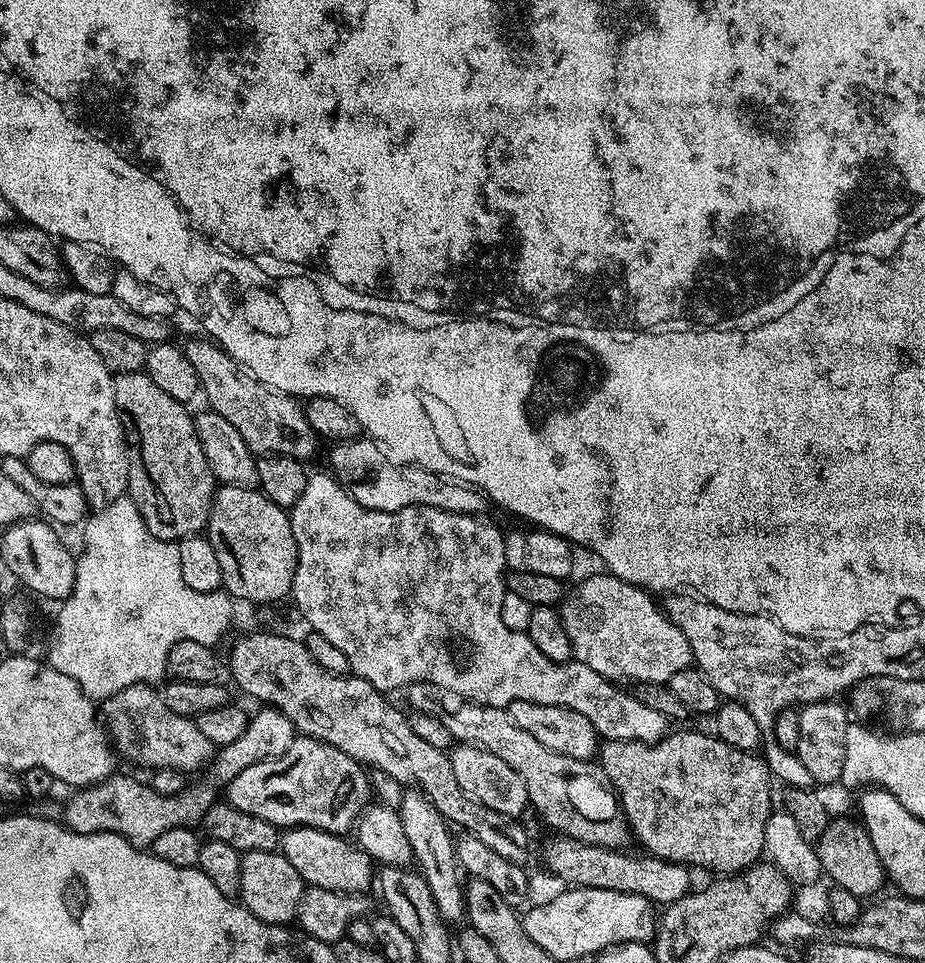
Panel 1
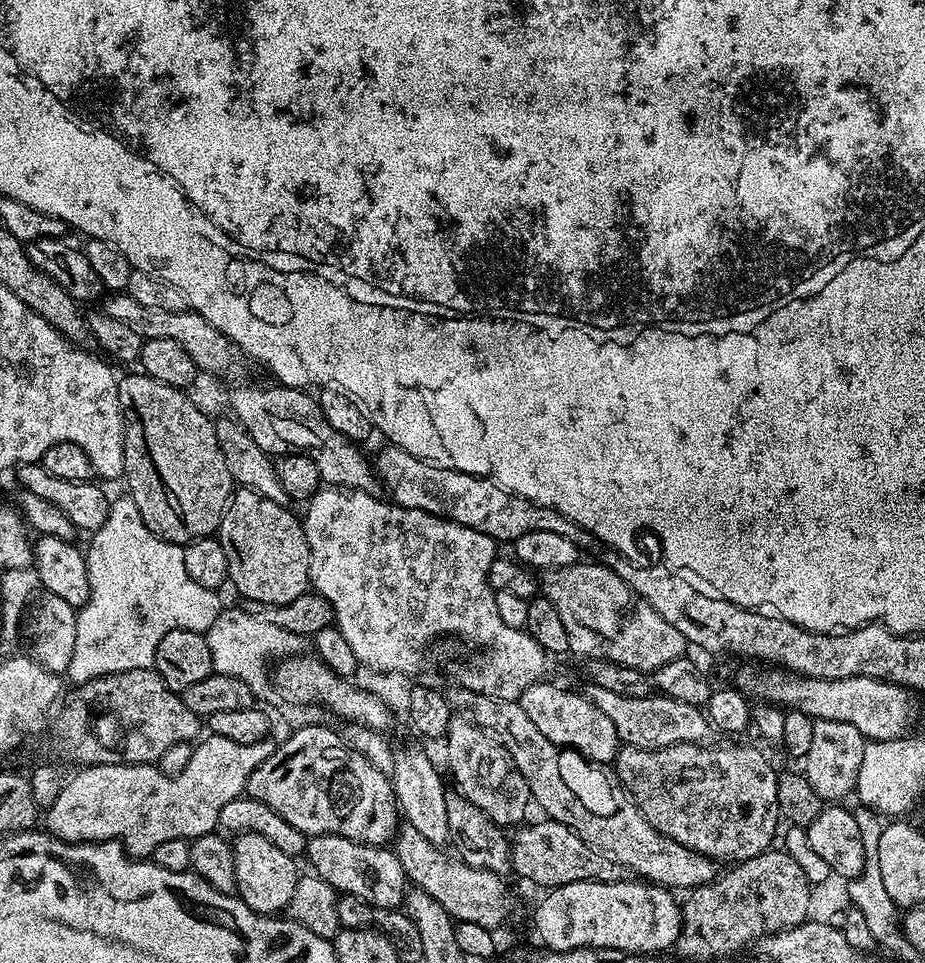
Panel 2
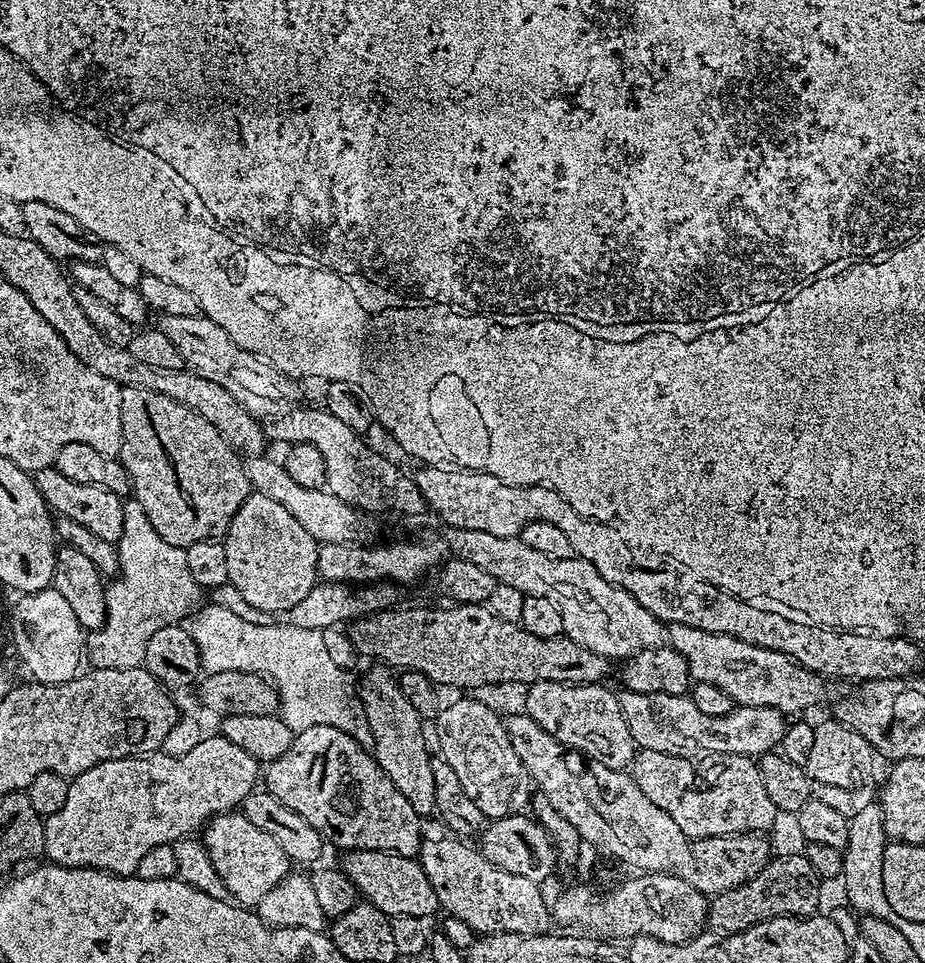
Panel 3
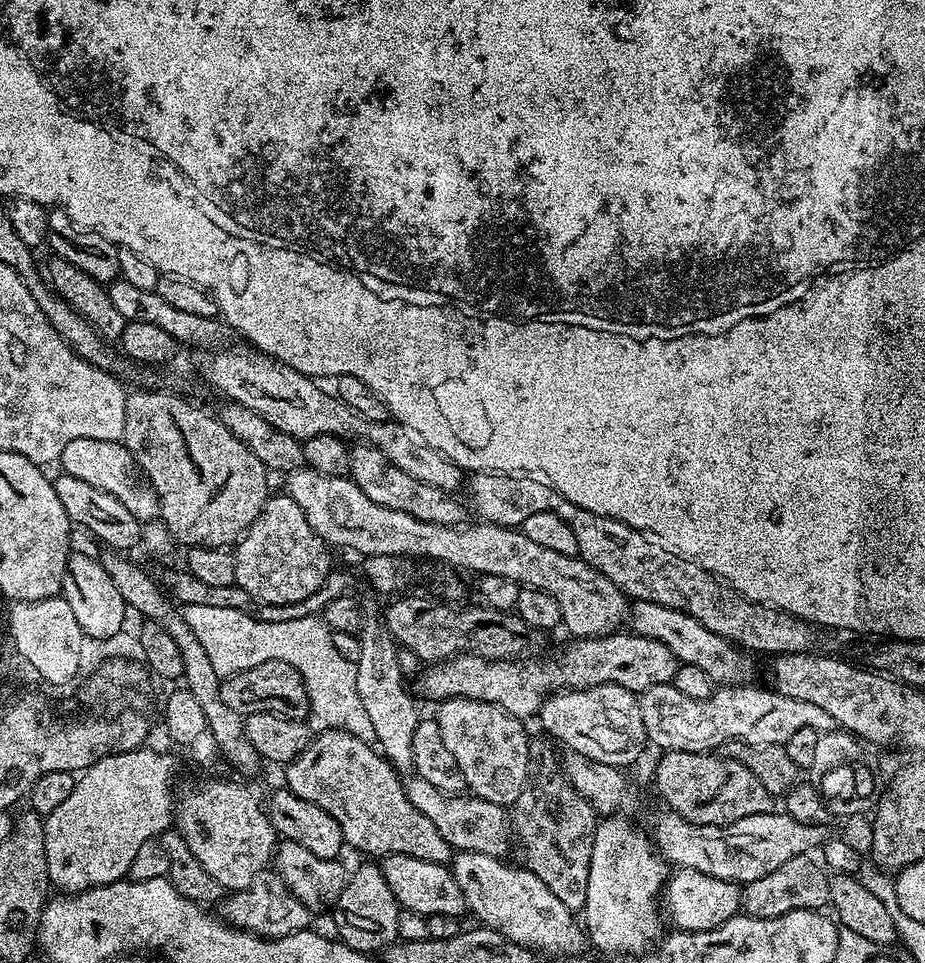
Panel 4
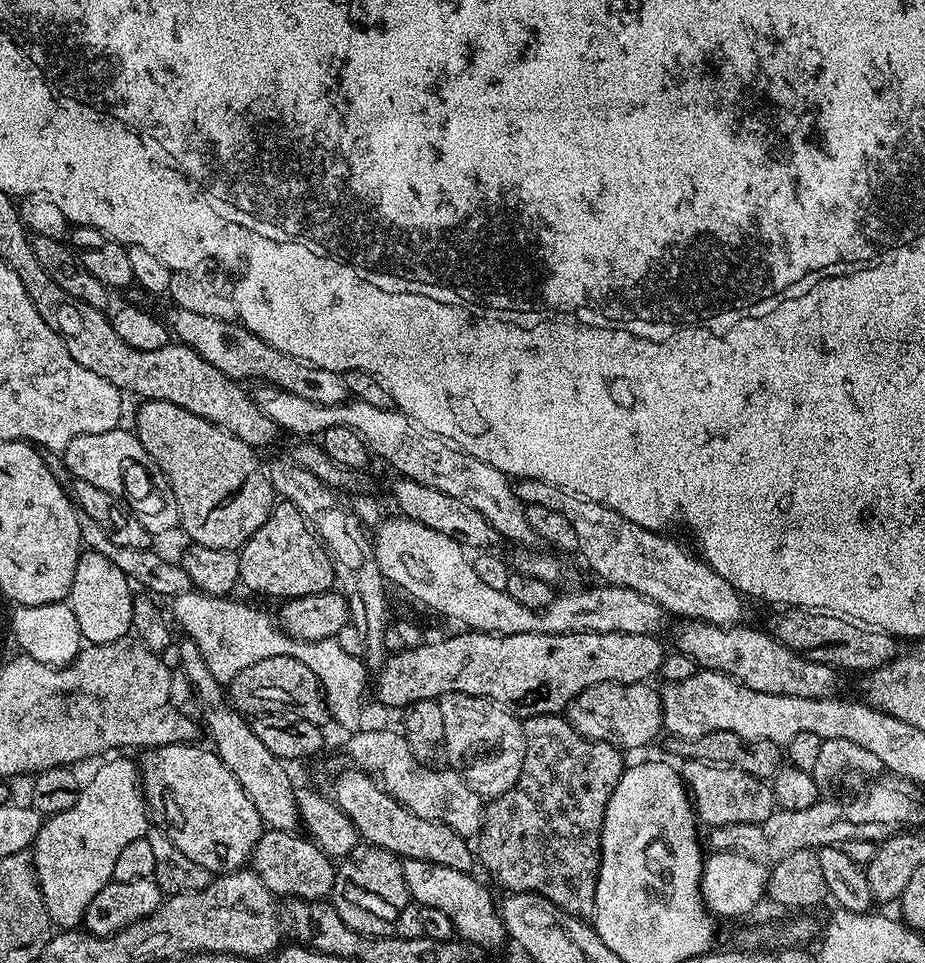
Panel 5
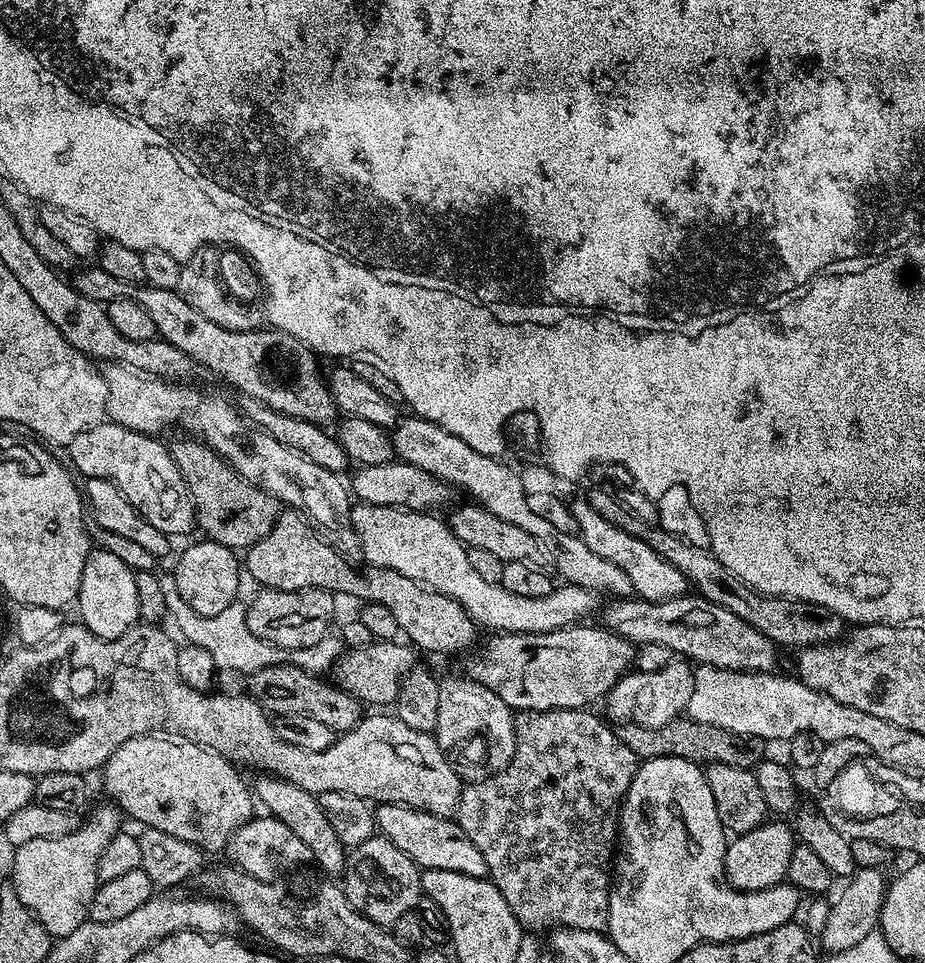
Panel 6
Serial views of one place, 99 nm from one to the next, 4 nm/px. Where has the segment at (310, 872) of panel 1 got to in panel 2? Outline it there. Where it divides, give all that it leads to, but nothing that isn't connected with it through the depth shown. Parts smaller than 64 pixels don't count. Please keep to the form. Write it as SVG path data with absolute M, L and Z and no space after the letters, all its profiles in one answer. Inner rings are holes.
M314 836L307 841L306 857L312 863L311 871L323 878L337 893L357 896L379 910L400 908L410 881L398 862L395 851L388 846L359 844L341 836Z

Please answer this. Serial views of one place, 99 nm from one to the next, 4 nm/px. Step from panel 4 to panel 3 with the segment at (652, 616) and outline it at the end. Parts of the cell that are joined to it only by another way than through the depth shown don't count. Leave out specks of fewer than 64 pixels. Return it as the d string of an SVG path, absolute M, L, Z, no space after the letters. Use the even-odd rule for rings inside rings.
M685 624L667 625L666 644L686 658L693 681L718 686L718 690L730 694L733 705L770 706L785 714L804 714L807 708L816 708L828 700L829 681L778 650L766 650L730 634L714 634Z

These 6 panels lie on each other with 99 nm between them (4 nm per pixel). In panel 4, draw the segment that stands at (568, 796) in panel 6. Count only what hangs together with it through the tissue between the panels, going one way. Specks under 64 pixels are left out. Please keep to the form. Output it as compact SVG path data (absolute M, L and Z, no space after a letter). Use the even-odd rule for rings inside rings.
M533 743L530 748L530 775L528 784L518 799L510 805L510 823L515 843L520 843L520 860L523 867L529 868L573 913L579 913L586 902L586 882L590 882L590 854L594 850L594 834L598 823L598 813L587 796L576 791L564 775L558 760L552 757L548 744Z

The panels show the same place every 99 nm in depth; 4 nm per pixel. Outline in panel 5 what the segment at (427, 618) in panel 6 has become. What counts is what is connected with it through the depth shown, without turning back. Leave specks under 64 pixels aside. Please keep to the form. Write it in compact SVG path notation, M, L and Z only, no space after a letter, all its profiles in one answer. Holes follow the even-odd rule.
M280 502L258 526L240 554L240 584L264 596L295 598L329 591L337 583L336 565L319 536L306 523L303 514L292 504Z

